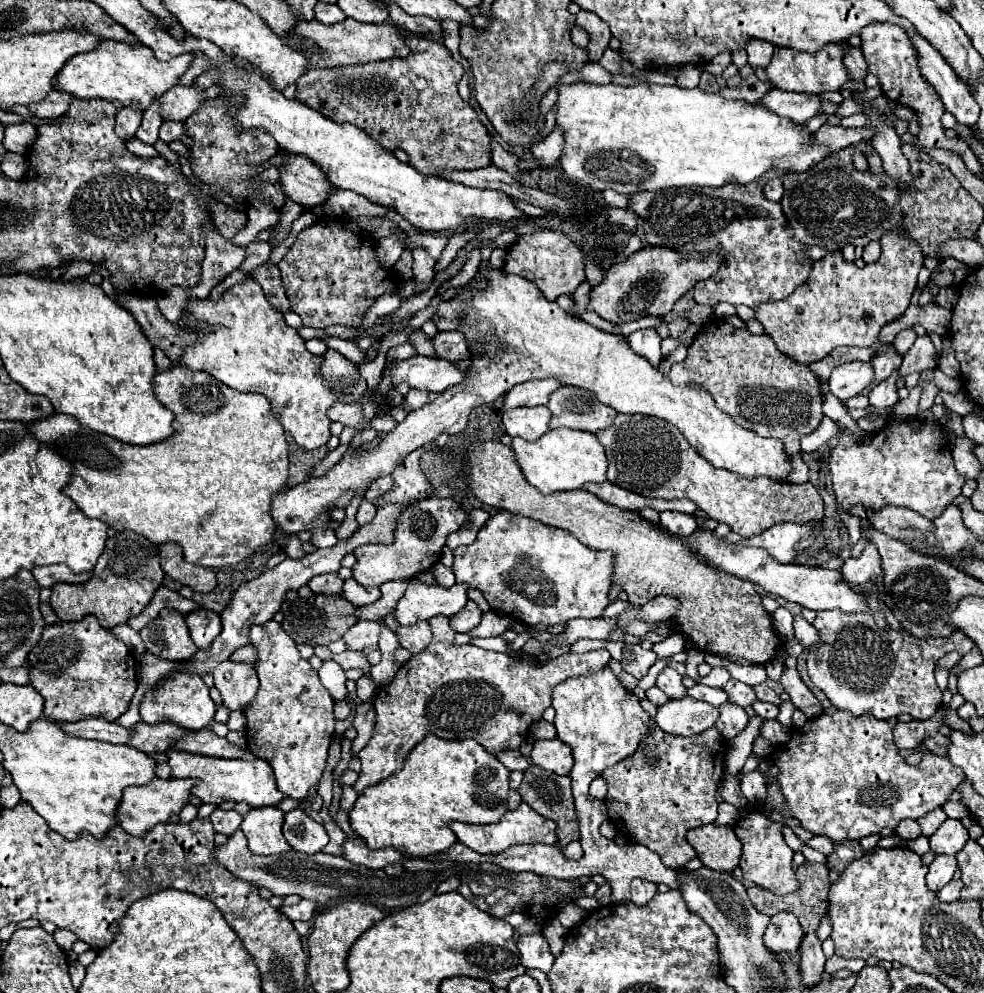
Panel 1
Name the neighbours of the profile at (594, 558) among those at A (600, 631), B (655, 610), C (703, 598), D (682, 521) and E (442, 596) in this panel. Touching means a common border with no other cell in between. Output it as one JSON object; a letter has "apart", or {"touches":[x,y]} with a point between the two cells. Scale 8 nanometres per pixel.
{"A":{"touches":[583,618]},"B":"apart","C":{"touches":[567,531]},"D":"apart","E":{"touches":[465,583]}}

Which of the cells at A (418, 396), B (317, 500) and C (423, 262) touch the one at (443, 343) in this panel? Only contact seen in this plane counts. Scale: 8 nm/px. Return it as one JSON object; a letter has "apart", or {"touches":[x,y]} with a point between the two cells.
{"A":"apart","B":{"touches":[465,337]},"C":"apart"}

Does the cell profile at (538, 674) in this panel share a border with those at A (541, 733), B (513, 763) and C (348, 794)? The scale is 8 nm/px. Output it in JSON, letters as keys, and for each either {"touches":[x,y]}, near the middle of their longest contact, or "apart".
{"A":{"touches":[531,724]},"B":{"touches":[508,750]},"C":{"touches":[354,790]}}

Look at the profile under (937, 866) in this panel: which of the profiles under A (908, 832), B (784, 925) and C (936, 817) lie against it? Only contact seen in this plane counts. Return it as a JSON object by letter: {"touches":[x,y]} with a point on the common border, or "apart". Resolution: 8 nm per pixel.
{"A":"apart","B":"apart","C":"apart"}

